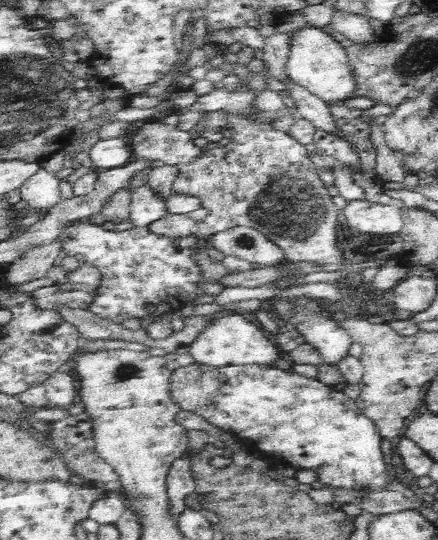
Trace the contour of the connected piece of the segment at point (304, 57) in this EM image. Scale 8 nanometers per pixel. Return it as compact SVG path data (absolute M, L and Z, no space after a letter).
M308 25L289 35L286 73L296 85L323 99L328 105L354 97L356 82L349 64L348 52L323 28Z

